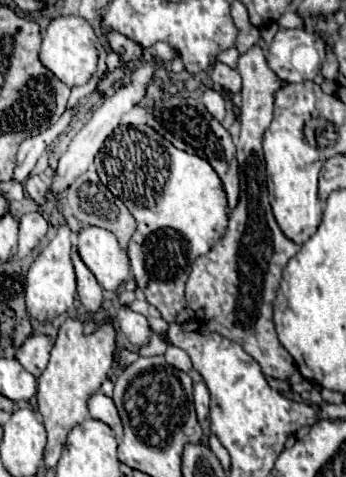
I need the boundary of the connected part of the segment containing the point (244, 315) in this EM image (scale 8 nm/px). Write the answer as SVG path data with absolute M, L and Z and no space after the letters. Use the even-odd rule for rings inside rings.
M260 45L250 47L244 55L240 55L238 61L238 73L242 75L242 115L240 115L240 137L236 143L238 149L238 165L240 165L240 199L238 205L230 211L228 217L228 231L222 237L222 241L210 249L210 253L198 257L192 265L190 279L186 283L186 301L192 299L196 301L196 307L206 309L206 325L210 331L220 333L222 337L238 343L254 361L260 363L262 371L266 377L274 379L288 379L294 371L294 359L290 353L282 347L282 343L276 337L274 321L272 321L272 303L276 297L278 283L282 279L282 265L292 259L300 245L290 241L278 227L270 201L268 201L268 189L266 189L266 165L264 165L264 155L262 155L262 133L268 129L272 121L272 105L274 105L274 93L282 87L280 79L276 73L268 67L266 57L260 49Z

